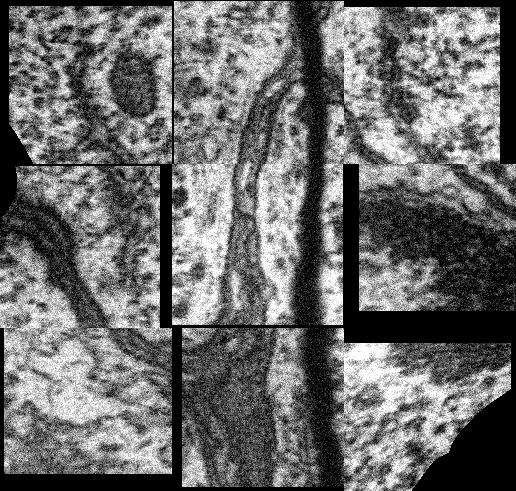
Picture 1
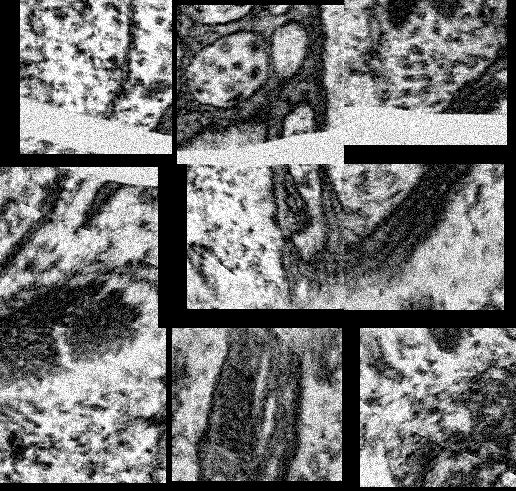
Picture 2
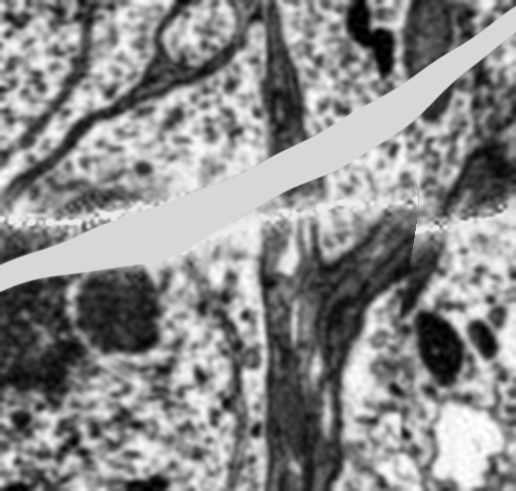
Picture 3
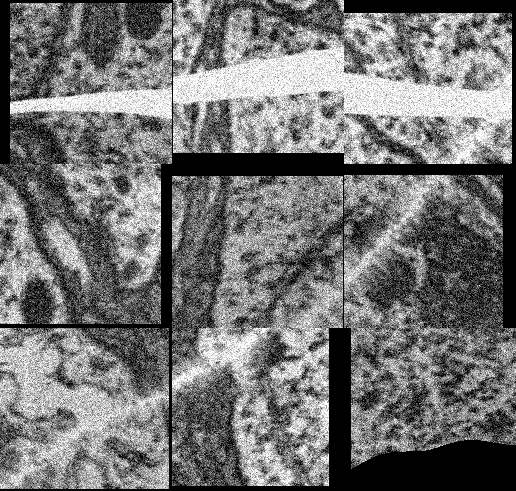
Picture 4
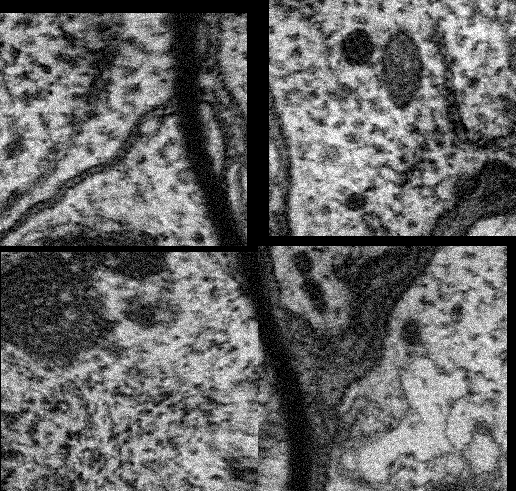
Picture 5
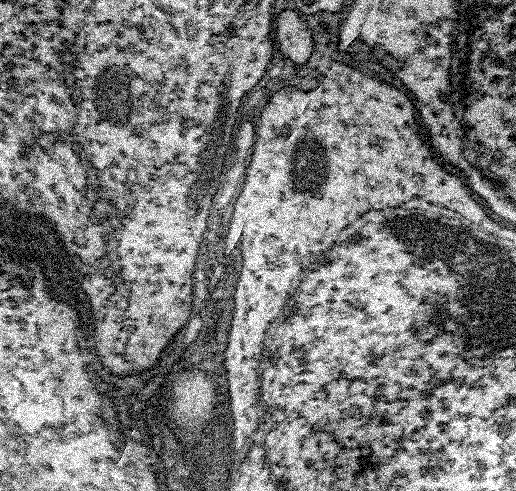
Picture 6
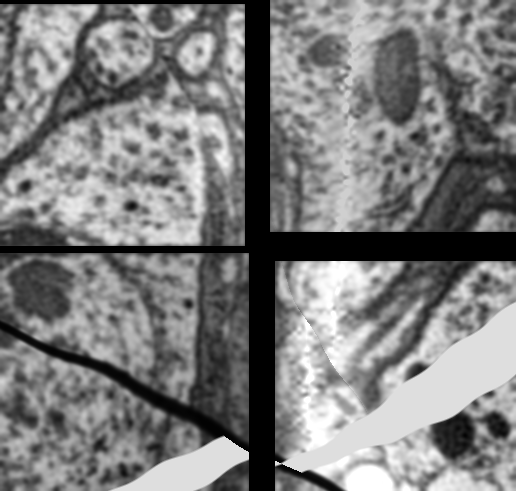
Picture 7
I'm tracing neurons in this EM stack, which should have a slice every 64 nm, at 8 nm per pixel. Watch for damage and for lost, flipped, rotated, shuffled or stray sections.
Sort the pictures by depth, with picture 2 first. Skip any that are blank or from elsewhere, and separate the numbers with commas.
2, 3, 7, 4, 5, 1, 6

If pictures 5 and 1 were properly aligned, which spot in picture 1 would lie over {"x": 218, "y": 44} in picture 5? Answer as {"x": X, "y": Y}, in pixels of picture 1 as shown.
{"x": 286, "y": 27}

